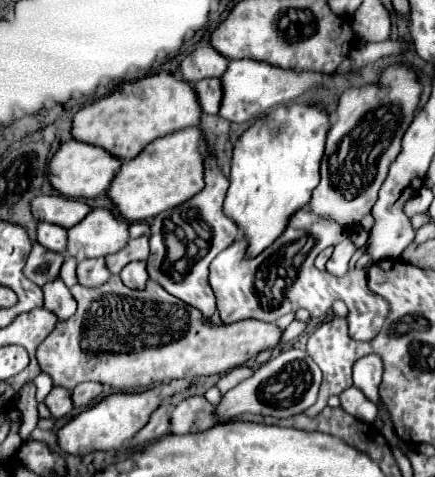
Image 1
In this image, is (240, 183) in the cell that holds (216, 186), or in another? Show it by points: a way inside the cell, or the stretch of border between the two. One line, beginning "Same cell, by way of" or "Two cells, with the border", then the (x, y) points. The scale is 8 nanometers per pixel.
Two cells, with the border (228, 178), (230, 184), (224, 201), (224, 213), (231, 220), (234, 220), (235, 224), (238, 224), (238, 227), (241, 231), (241, 236)

